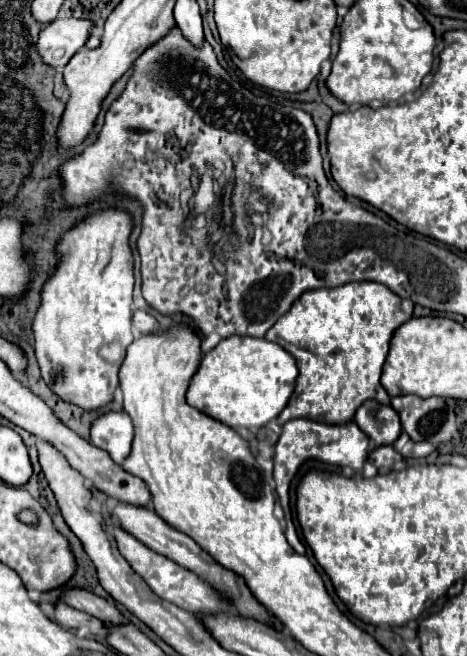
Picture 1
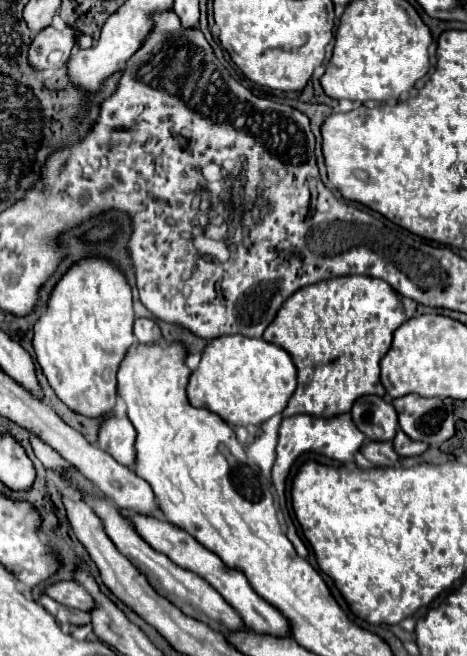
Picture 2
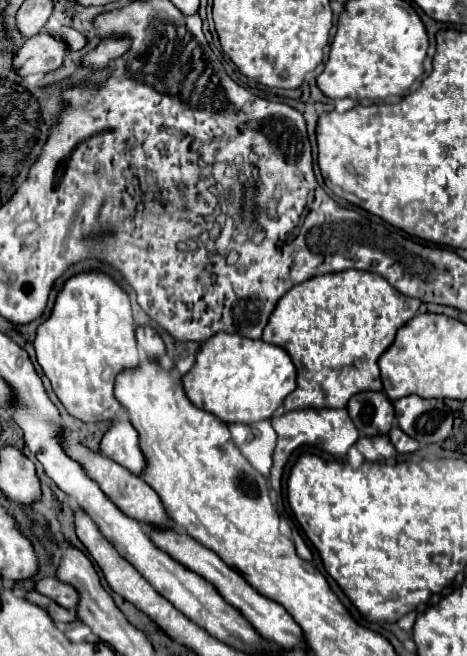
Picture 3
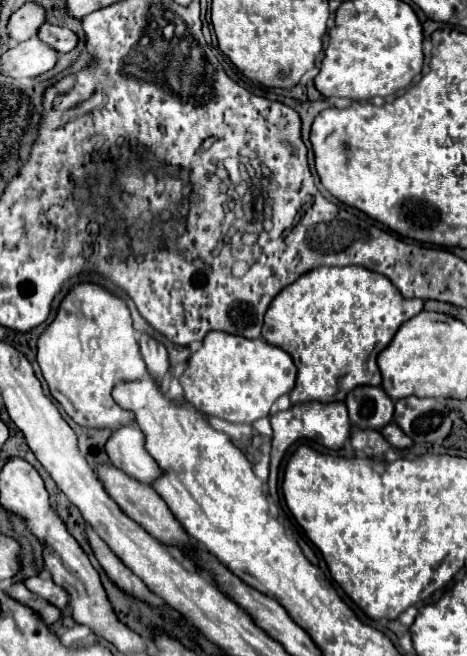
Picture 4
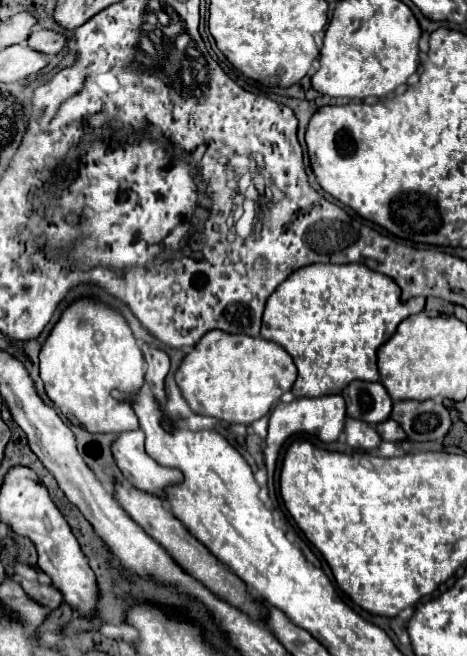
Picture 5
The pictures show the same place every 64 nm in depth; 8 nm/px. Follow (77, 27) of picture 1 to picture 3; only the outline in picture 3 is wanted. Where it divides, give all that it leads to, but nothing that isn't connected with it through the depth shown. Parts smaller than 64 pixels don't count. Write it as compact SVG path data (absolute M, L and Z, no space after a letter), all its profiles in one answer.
M40 32L28 38L22 44L22 48L14 52L12 66L16 68L16 74L22 78L30 74L46 74L62 64L64 54L66 44L62 40Z

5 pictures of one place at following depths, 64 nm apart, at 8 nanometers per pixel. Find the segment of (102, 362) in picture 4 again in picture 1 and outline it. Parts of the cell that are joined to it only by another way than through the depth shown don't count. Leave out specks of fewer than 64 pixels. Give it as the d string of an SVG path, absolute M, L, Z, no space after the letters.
M104 210L90 216L86 222L68 230L60 242L62 254L56 272L42 288L42 304L36 312L34 350L42 370L44 382L64 402L80 406L82 410L98 410L112 402L118 386L118 370L126 356L126 348L132 344L132 252L128 248L128 236L132 230L132 218L126 212Z

